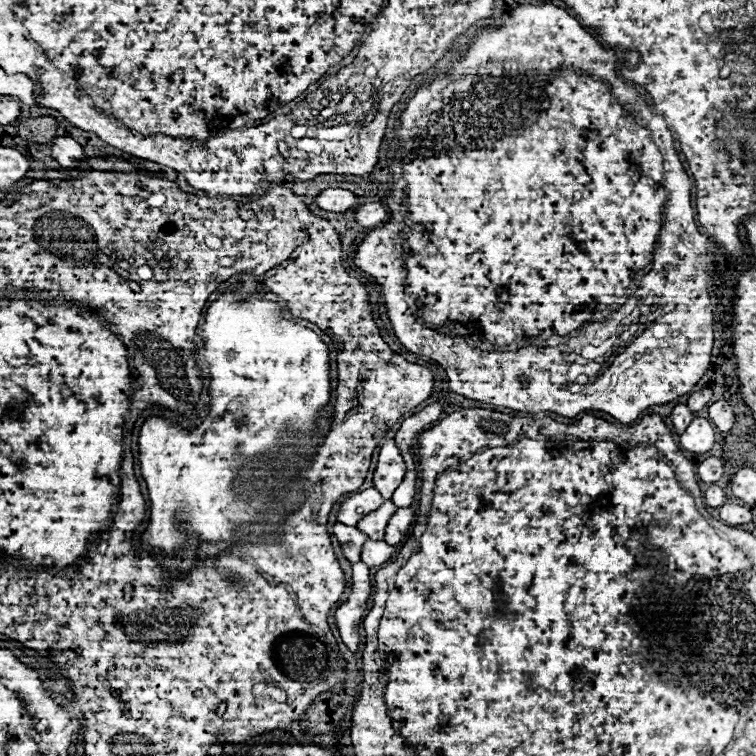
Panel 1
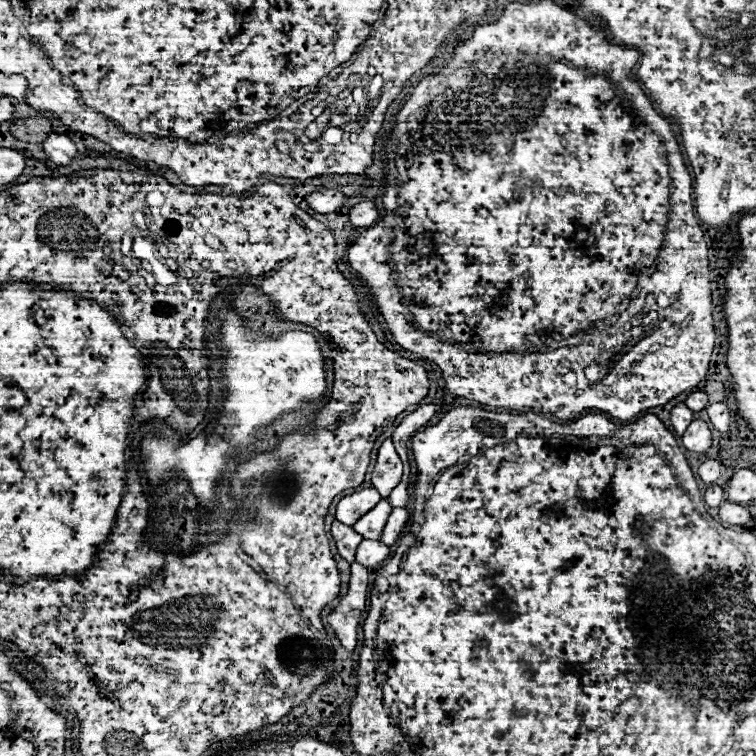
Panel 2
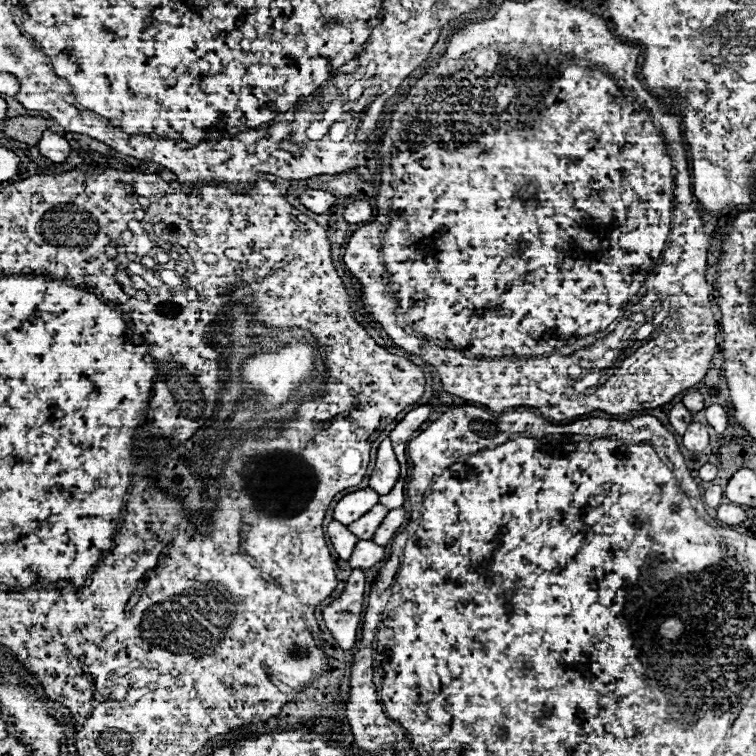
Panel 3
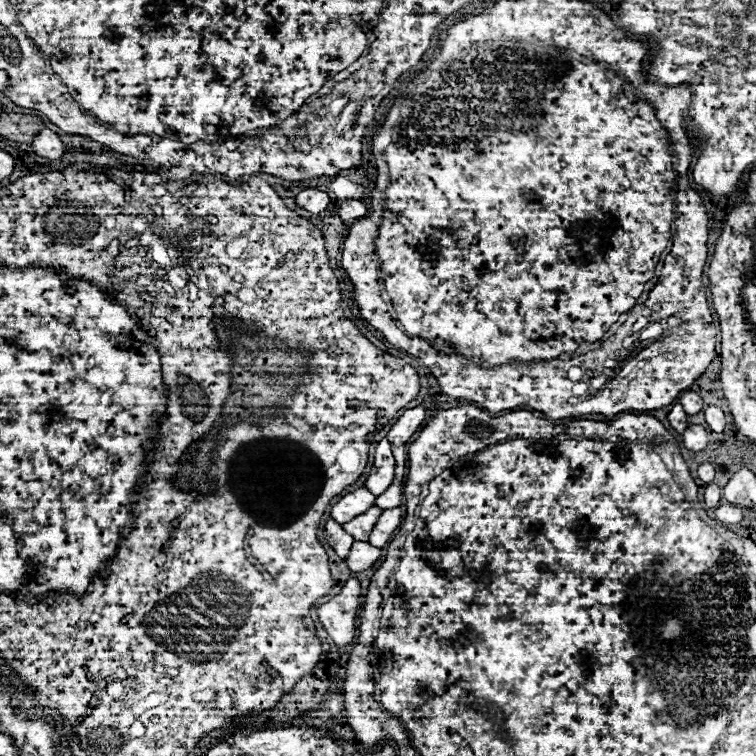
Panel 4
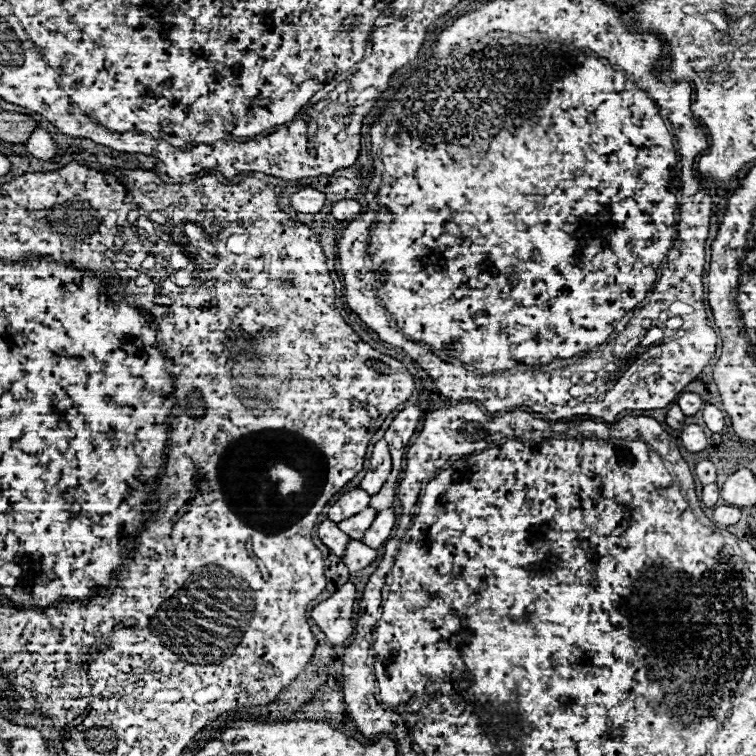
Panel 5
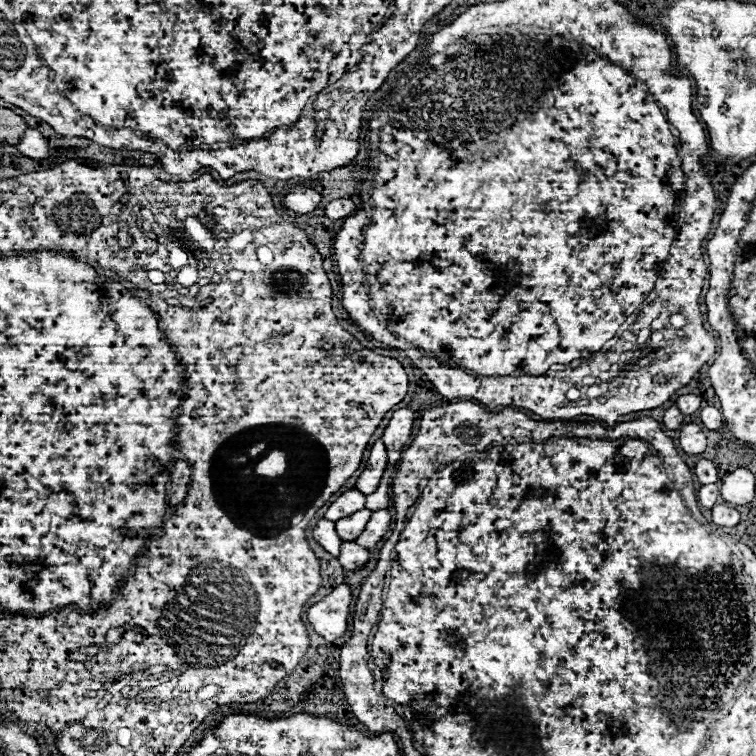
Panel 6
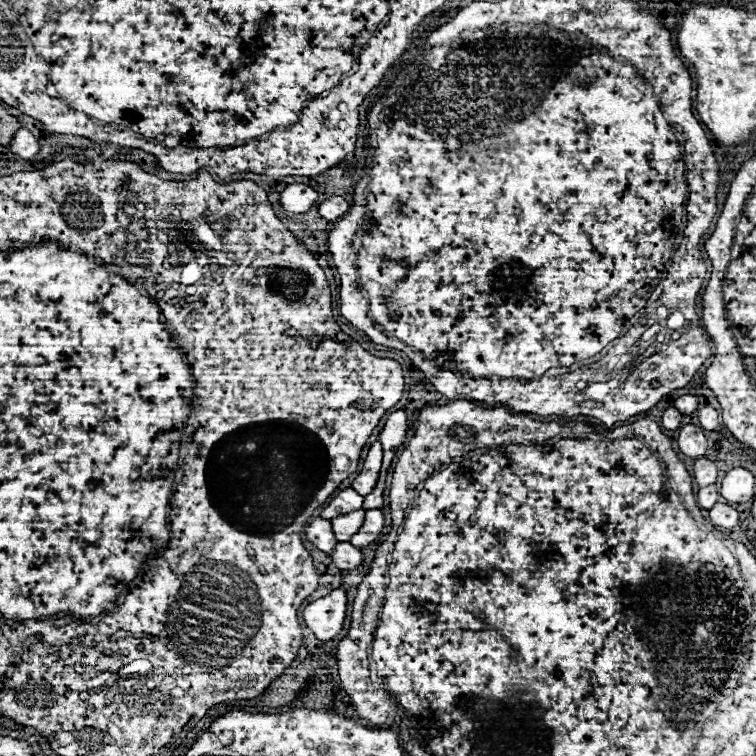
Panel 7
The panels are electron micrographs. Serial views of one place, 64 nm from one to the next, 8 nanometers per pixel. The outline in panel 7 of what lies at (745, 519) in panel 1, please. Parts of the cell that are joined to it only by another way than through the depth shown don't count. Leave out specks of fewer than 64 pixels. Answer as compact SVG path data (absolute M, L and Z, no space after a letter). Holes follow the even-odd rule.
M714 504L714 508L710 510L710 520L714 526L722 526L722 528L732 528L738 524L738 512L730 506L730 504Z

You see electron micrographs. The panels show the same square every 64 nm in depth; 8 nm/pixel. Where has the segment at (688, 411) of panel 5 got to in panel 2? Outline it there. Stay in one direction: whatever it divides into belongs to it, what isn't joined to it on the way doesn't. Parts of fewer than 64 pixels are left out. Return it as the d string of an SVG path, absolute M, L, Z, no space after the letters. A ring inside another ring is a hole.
M692 392L688 398L686 398L686 406L692 410L692 412L700 412L702 408L706 408L708 404L708 394L706 392Z

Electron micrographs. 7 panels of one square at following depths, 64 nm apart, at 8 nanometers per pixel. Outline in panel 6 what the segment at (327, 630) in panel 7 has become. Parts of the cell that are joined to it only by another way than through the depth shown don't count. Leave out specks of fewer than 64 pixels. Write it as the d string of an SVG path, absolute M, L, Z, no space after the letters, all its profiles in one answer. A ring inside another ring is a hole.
M340 584L332 594L308 608L308 620L314 630L328 642L340 640L348 630L352 594L348 584Z

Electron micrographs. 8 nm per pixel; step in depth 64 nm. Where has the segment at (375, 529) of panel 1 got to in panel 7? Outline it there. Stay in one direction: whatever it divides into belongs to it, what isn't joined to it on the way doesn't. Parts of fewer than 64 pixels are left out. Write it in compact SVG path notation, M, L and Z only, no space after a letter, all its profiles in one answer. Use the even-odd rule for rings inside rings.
M358 510L358 512L346 514L346 516L334 518L334 520L332 520L332 528L334 528L336 540L338 540L338 542L348 542L348 540L358 532L358 528L362 526L364 516L366 516L366 510Z

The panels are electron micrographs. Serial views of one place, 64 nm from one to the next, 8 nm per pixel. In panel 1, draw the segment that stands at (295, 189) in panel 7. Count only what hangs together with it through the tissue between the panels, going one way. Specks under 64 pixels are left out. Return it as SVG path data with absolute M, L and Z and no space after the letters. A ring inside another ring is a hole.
M328 188L316 196L316 204L328 212L346 212L358 206L358 196L344 188Z

